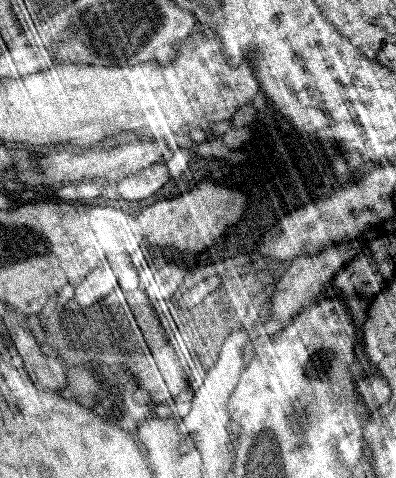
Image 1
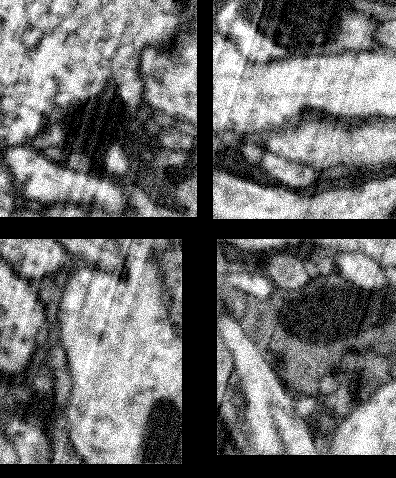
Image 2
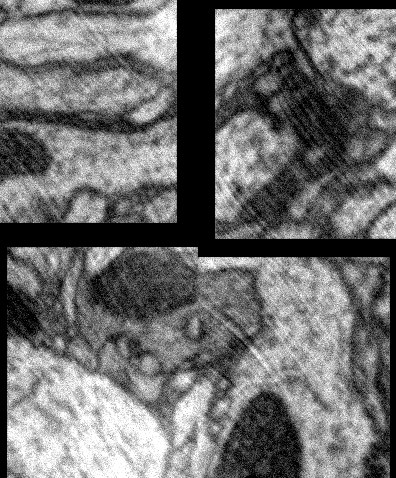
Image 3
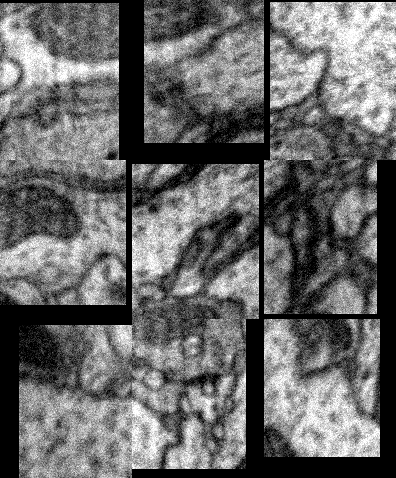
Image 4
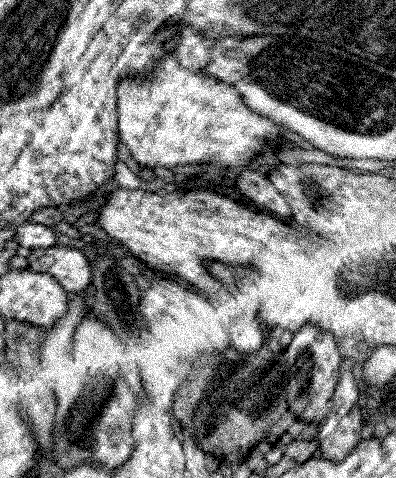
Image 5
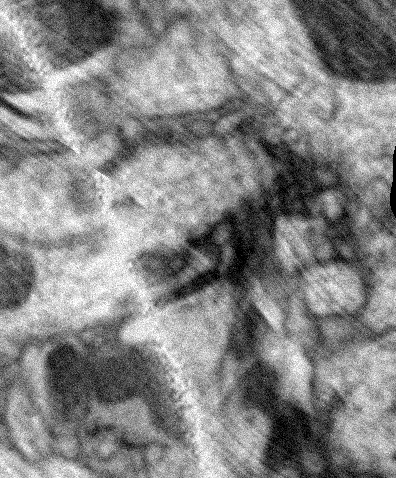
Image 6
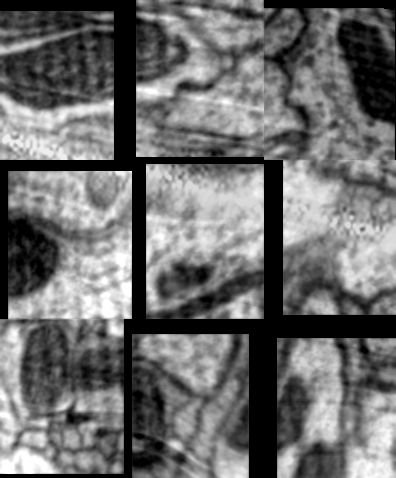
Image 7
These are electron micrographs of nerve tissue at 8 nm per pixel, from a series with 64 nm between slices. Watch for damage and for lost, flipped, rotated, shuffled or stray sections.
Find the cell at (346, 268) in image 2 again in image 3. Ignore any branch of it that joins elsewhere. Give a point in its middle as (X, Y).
(86, 214)

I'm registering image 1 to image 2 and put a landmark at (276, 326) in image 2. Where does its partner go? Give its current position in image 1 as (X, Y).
(186, 334)

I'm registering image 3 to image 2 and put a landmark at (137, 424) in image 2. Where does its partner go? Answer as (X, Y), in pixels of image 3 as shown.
(295, 410)

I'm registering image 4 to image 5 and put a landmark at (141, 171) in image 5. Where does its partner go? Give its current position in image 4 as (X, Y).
(299, 109)

